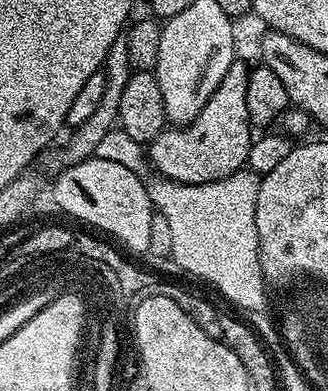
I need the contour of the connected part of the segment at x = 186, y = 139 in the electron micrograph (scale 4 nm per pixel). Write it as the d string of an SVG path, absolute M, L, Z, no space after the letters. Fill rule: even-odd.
M235 60L231 68L227 68L227 76L215 88L211 100L203 104L203 112L195 116L195 120L187 126L180 128L166 128L160 136L147 146L147 162L150 167L154 166L156 173L163 178L169 178L173 182L183 184L207 184L215 180L223 180L231 176L235 171L242 169L249 161L249 150L255 141L254 127L249 124L247 112L247 80L249 79L250 67L244 66L241 60Z

